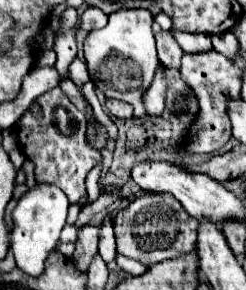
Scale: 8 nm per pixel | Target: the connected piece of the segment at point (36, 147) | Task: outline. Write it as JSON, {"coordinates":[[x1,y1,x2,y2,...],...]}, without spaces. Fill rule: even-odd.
{"coordinates":[[54,87,52,91,44,93,36,99,38,107,42,109,42,117,36,119,30,109,24,111,20,121,16,123,16,137,20,143,22,153,34,163,36,183,48,183,62,189,70,203,78,203,86,197,86,185,84,179,88,171,102,159,98,151,88,147,86,143,86,119,84,113,80,113,70,99,64,95,60,87],[60,121,60,129,58,123]]}

